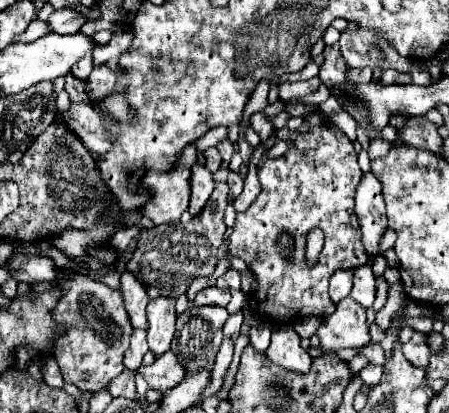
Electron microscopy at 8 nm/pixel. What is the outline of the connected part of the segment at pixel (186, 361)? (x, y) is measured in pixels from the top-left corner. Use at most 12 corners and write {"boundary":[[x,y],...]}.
{"boundary":[[224,307],[178,315],[172,351],[186,375],[214,369]]}

